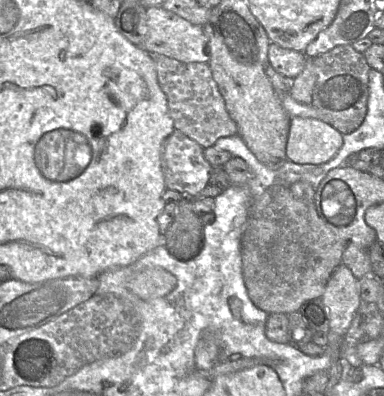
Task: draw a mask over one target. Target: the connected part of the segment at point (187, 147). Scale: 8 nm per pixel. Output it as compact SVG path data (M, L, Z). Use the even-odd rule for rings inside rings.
M173 131L162 147L161 167L167 189L176 190L185 198L200 197L213 169L203 151L194 140Z

